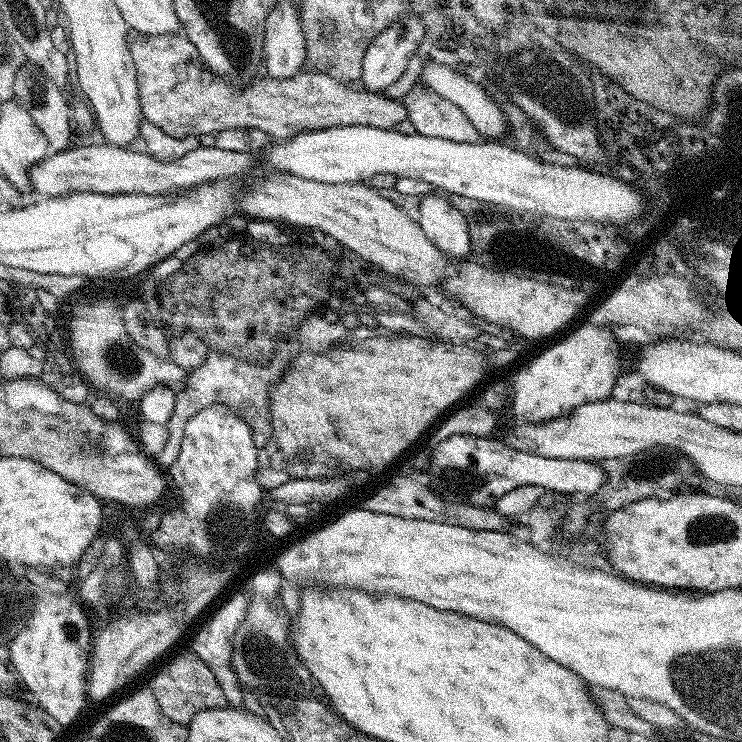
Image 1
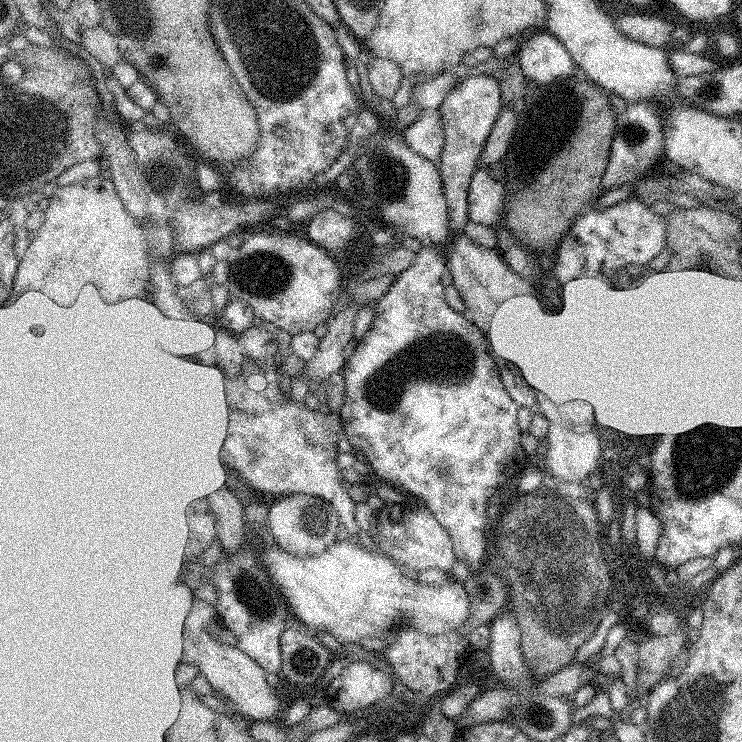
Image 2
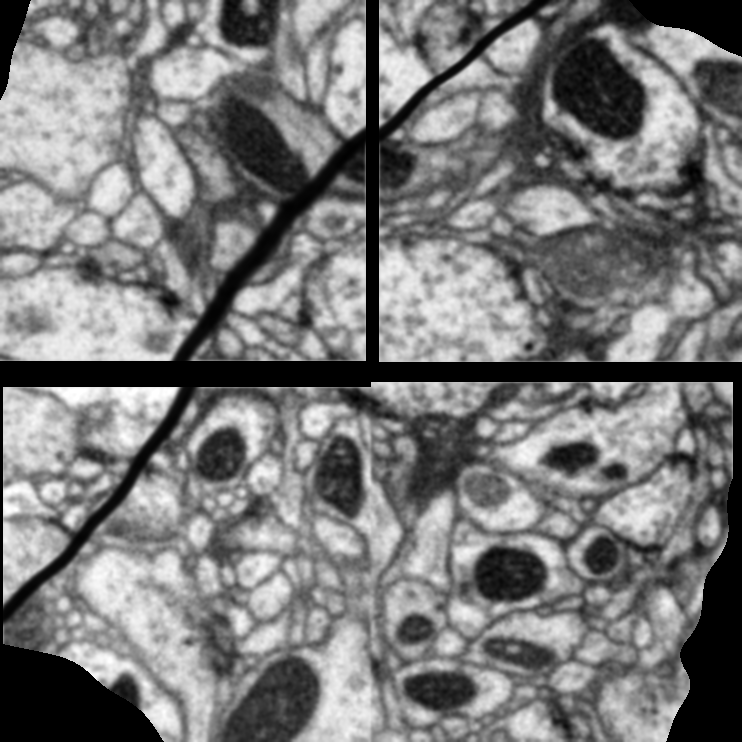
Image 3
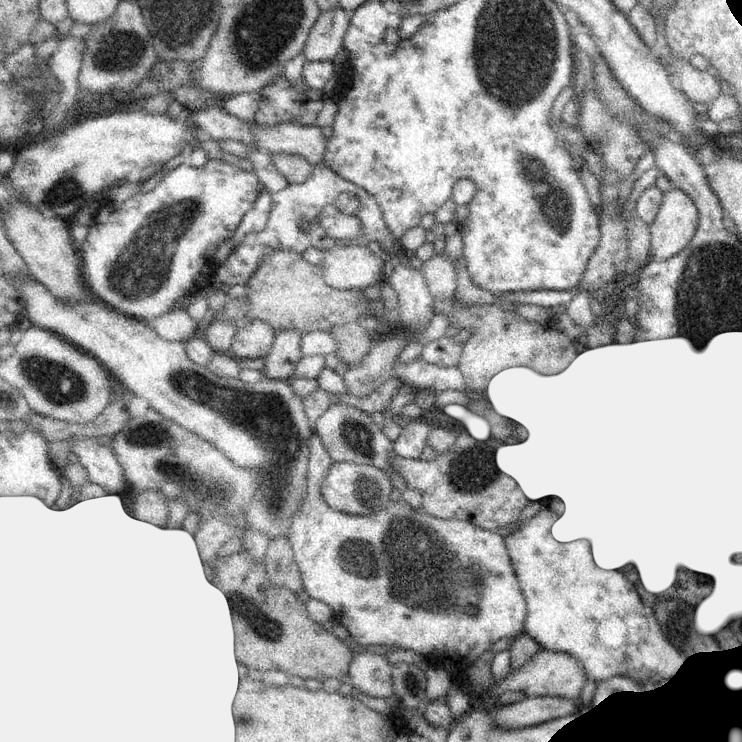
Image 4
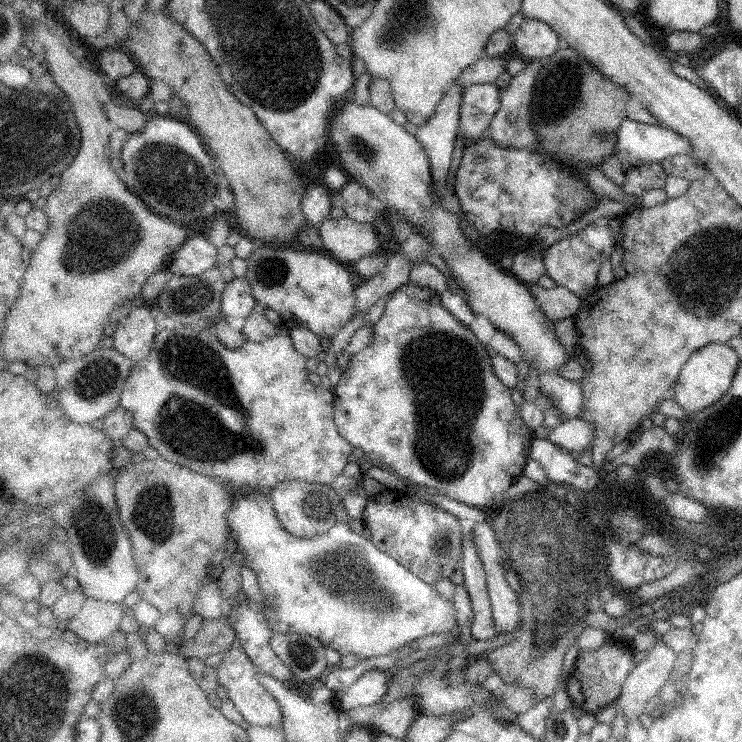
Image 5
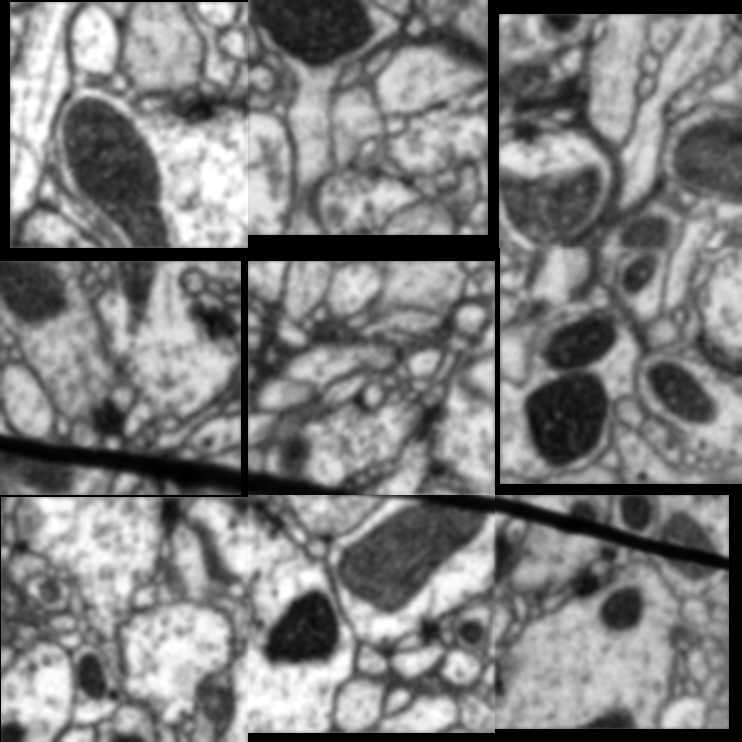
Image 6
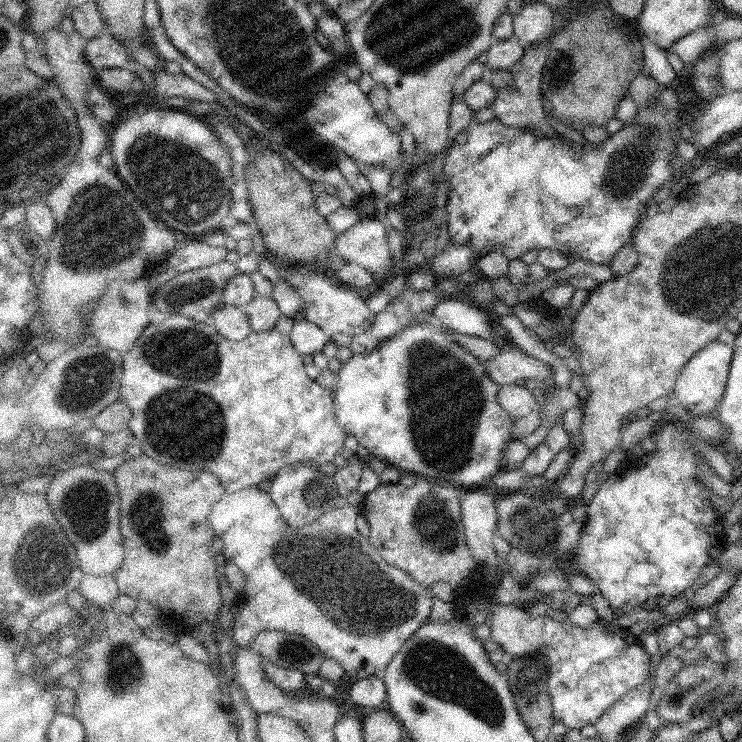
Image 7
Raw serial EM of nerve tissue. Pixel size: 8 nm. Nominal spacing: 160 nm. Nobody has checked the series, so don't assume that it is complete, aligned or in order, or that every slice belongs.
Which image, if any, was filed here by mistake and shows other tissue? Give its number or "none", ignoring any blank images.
1

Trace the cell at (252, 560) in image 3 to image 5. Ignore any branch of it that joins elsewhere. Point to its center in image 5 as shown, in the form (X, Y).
(134, 337)

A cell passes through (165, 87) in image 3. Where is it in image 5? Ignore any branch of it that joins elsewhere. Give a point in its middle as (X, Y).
(536, 41)

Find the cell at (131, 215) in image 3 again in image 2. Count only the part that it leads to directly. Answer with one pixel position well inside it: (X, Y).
(430, 95)

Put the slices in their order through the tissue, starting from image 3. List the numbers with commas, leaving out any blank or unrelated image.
3, 2, 5, 7, 6, 4

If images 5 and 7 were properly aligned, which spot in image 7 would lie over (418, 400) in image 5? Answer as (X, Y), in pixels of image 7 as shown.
(418, 400)

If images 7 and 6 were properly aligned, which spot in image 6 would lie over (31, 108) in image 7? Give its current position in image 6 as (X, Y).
(713, 126)

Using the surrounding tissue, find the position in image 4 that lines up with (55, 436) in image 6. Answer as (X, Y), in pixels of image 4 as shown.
(656, 261)

